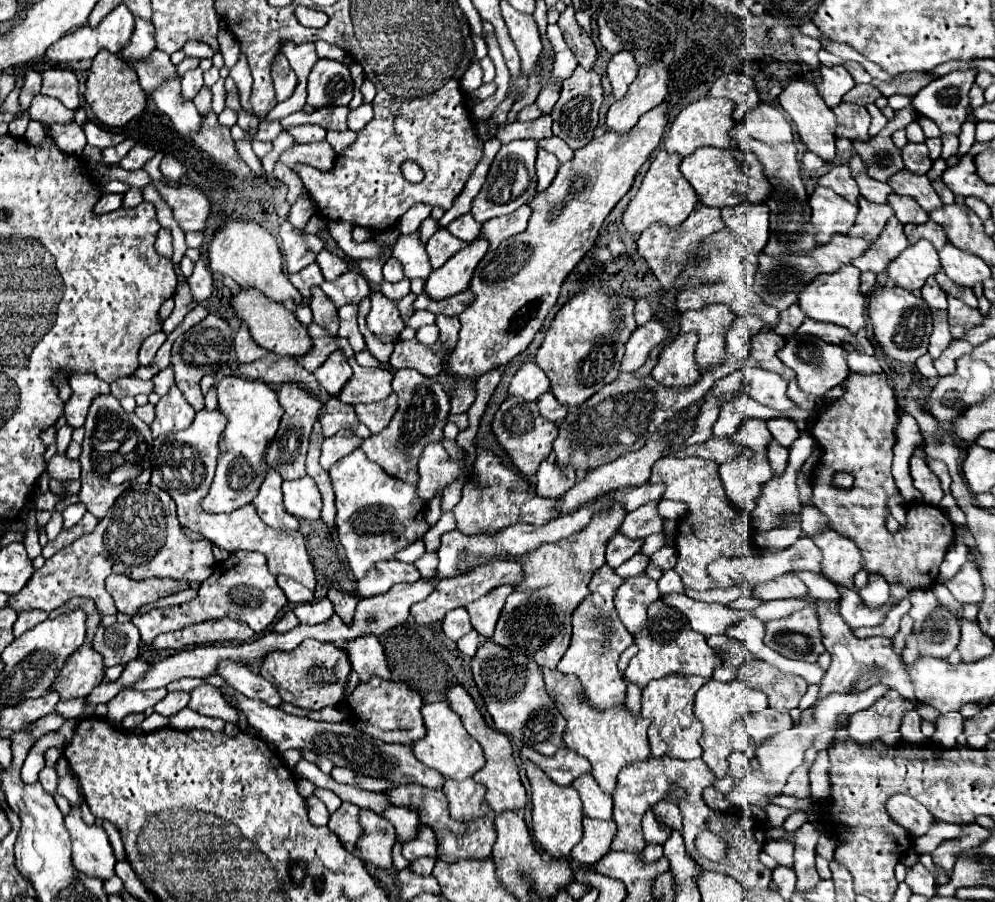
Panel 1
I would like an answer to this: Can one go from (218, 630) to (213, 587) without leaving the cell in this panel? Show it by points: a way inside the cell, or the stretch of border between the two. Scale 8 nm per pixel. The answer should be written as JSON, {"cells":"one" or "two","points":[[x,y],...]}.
{"cells":"two","points":[[152,646],[153,641],[163,633],[178,631],[189,625],[224,618],[242,621],[256,634]]}

